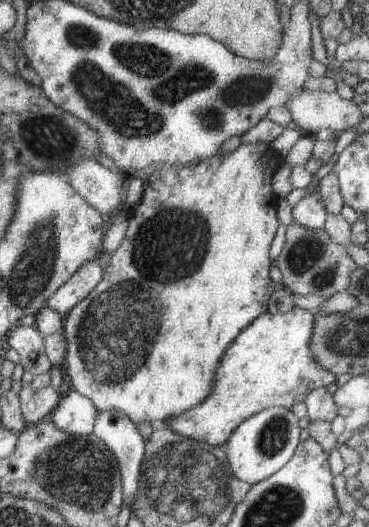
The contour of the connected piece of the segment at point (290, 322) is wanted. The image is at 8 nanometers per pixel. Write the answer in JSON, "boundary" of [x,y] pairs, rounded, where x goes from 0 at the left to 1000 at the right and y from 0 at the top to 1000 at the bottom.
{"boundary":[[[797,583],[775,596],[732,596],[724,590],[694,603],[650,630],[650,636],[612,664],[602,685],[585,698],[575,744],[537,770],[515,774],[482,789],[466,789],[461,797],[450,797],[447,805],[455,805],[461,816],[472,816],[488,827],[553,839],[553,843],[607,848],[623,824],[637,820],[661,797],[729,772],[786,776],[797,767],[824,761],[824,755],[843,748],[846,740],[911,727],[911,710],[873,698],[843,672],[843,636],[851,628],[851,615],[854,596],[810,583]]]}

